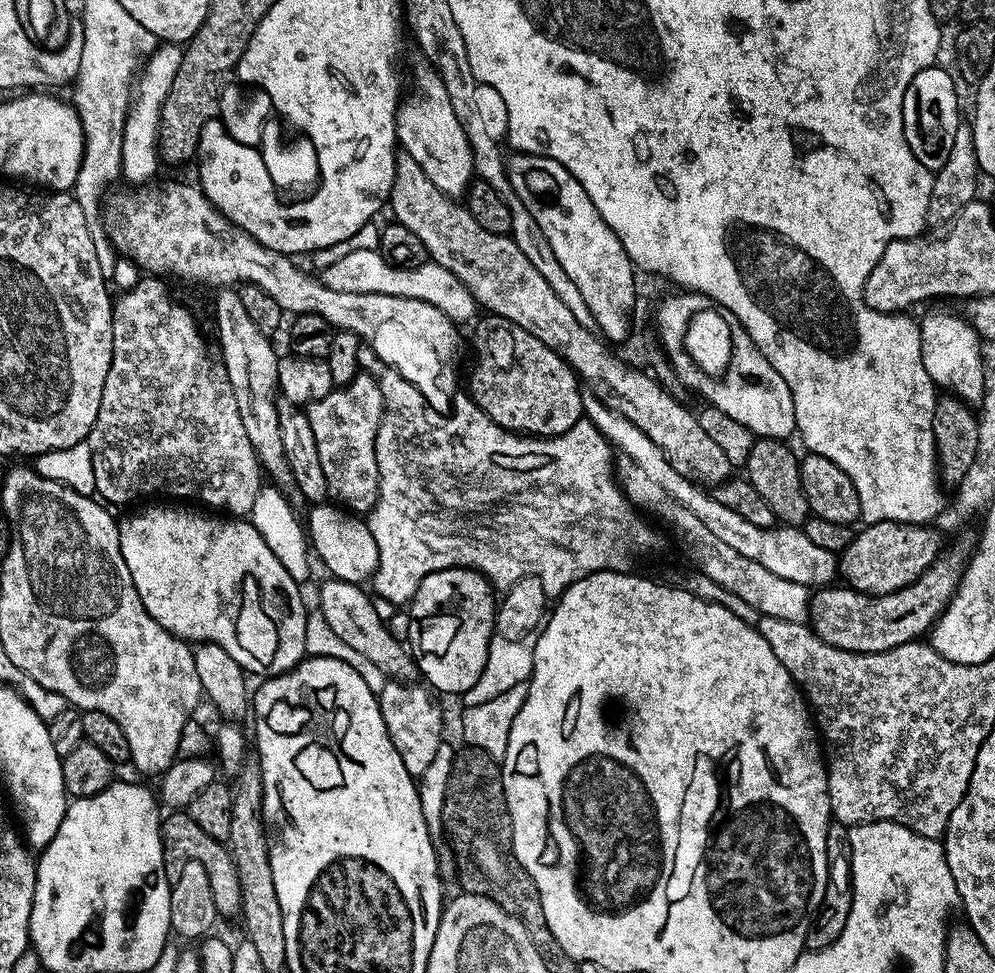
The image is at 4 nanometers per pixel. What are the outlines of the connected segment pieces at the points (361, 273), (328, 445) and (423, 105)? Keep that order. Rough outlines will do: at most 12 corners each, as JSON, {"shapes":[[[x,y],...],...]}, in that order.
{"shapes":[[[354,250],[319,269],[346,294],[390,294],[471,321],[476,299],[442,266],[395,268]],[[361,370],[307,405],[329,497],[371,512],[378,382]],[[413,56],[416,96],[396,139],[442,194],[474,179],[470,142],[442,78]]]}

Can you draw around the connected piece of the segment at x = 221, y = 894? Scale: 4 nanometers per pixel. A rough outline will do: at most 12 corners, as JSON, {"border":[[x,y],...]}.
{"border":[[188,816],[161,819],[162,862],[169,884],[187,864],[214,874],[216,895],[240,913],[232,853]]}

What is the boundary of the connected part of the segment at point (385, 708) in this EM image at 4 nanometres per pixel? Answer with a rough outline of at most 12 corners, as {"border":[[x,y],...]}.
{"border":[[389,679],[382,722],[414,778],[446,736],[433,693]]}

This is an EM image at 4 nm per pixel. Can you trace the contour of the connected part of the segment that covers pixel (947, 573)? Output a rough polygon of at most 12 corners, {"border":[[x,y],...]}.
{"border":[[962,537],[910,586],[817,587],[812,631],[847,652],[927,637],[977,543]]}

